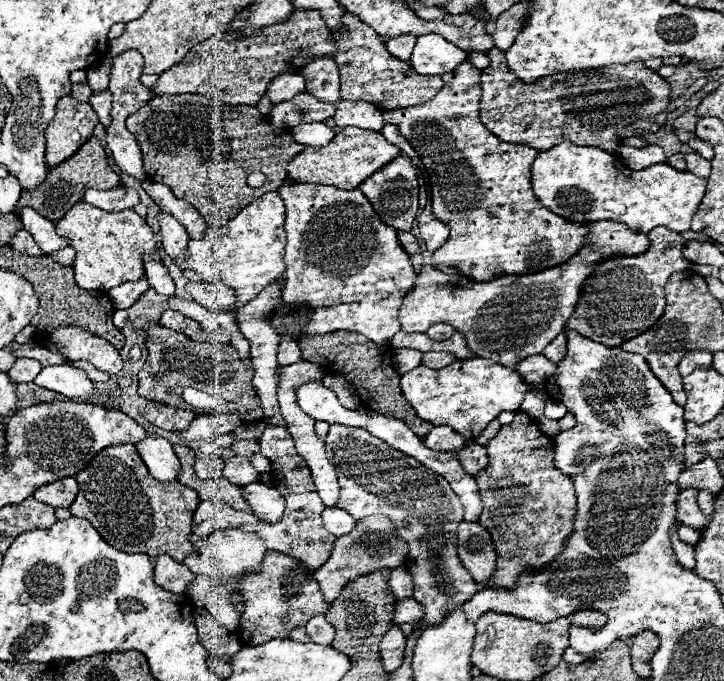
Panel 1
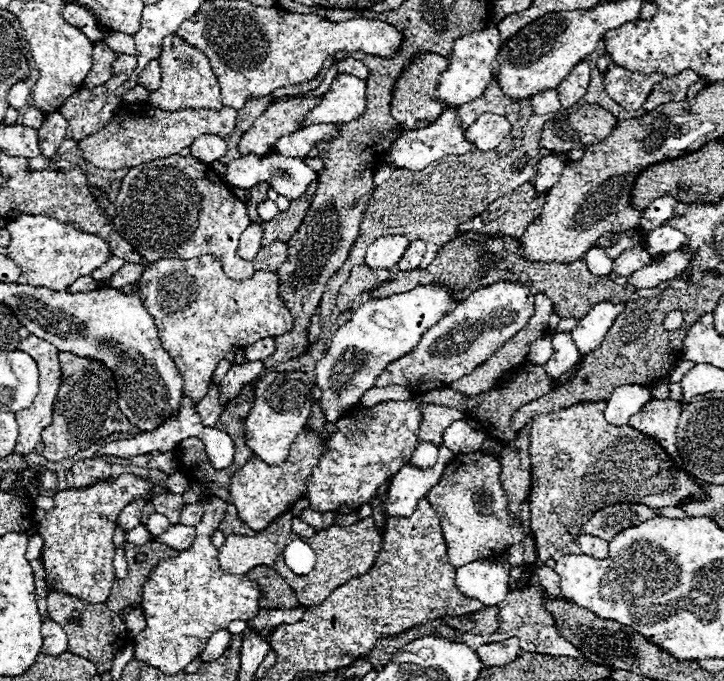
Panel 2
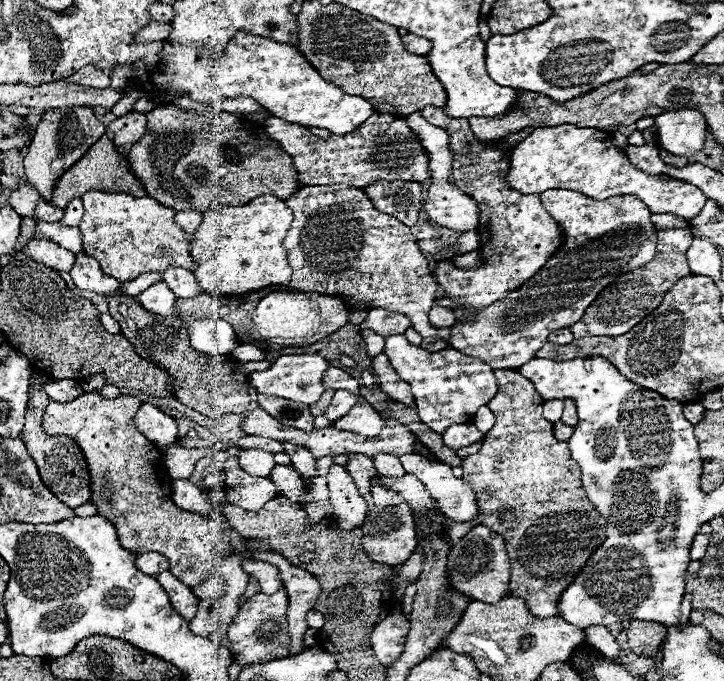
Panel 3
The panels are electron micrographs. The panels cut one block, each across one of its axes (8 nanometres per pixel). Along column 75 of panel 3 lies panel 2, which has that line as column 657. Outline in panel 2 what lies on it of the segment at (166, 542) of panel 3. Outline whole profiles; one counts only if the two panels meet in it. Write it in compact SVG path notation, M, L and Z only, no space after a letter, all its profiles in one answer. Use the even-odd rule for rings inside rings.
M650 400L634 418L630 418L630 426L636 430L656 438L660 446L666 448L666 452L674 458L678 466L680 458L676 454L676 424L680 418L680 402L674 400Z

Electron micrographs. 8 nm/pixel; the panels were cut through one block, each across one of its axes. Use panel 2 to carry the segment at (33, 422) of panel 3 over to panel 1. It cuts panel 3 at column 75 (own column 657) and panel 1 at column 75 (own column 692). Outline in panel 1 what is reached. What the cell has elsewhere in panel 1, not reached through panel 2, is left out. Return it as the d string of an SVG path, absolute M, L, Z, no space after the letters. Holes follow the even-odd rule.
M70 476L36 490L34 498L40 502L48 502L50 506L56 506L56 508L68 508L74 502L76 494L78 494L78 484L76 484L76 478Z

